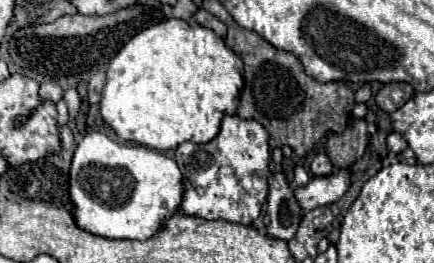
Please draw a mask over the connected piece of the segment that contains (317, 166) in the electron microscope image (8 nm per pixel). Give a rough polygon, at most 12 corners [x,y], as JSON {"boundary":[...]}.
{"boundary":[[319,153],[311,163],[315,177],[331,175],[333,165],[325,153]]}

